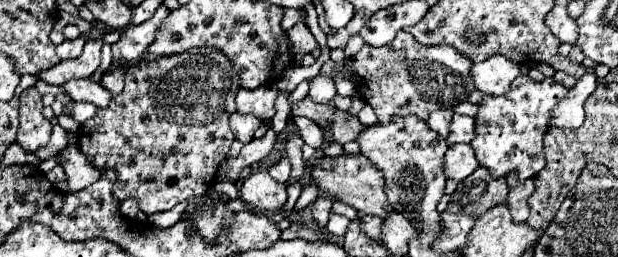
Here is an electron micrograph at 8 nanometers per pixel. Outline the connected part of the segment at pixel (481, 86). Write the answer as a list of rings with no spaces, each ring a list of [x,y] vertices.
[[[495,55],[487,61],[481,61],[471,69],[475,87],[487,95],[507,95],[511,91],[513,79],[519,73],[521,65],[503,55]]]

